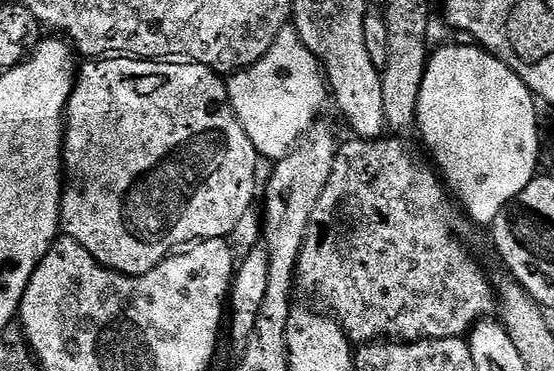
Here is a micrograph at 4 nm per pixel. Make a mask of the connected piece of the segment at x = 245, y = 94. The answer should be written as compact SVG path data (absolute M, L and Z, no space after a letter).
M294 27L282 29L269 51L248 69L241 69L227 81L233 111L245 127L245 135L268 162L279 161L311 126L320 120L323 104L329 101L329 86L319 61L303 46Z

